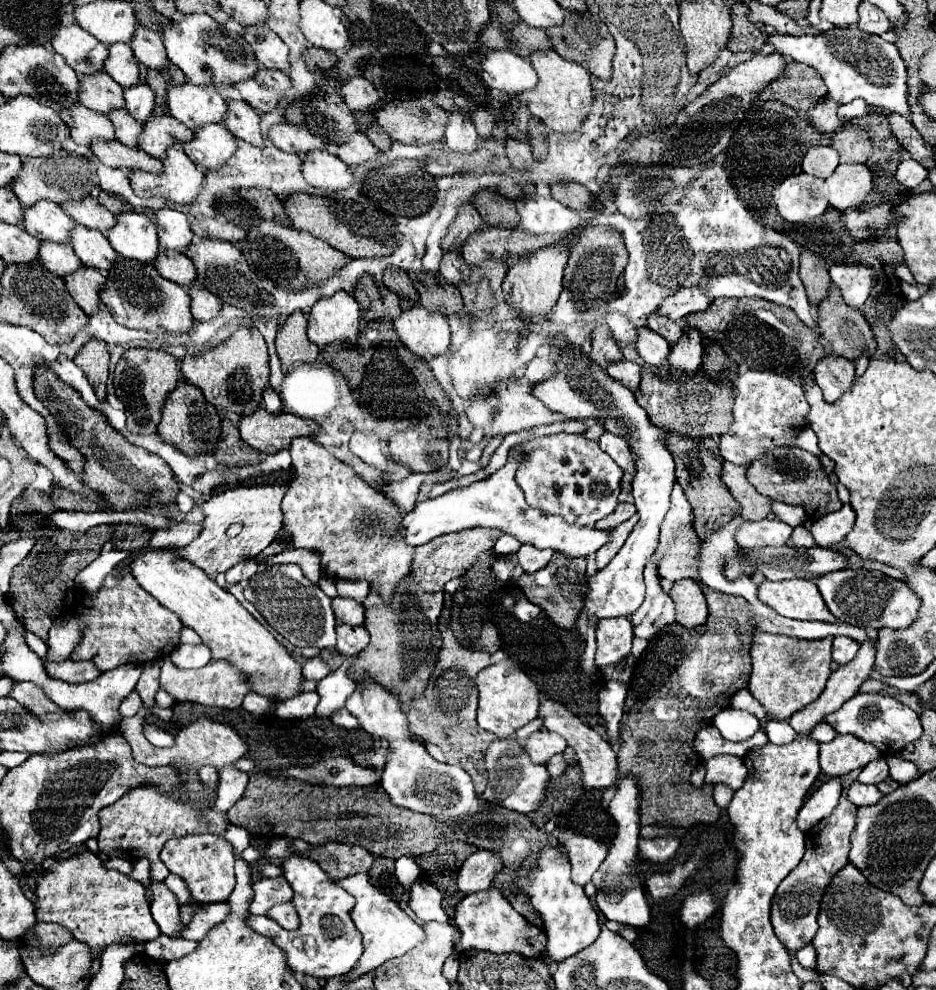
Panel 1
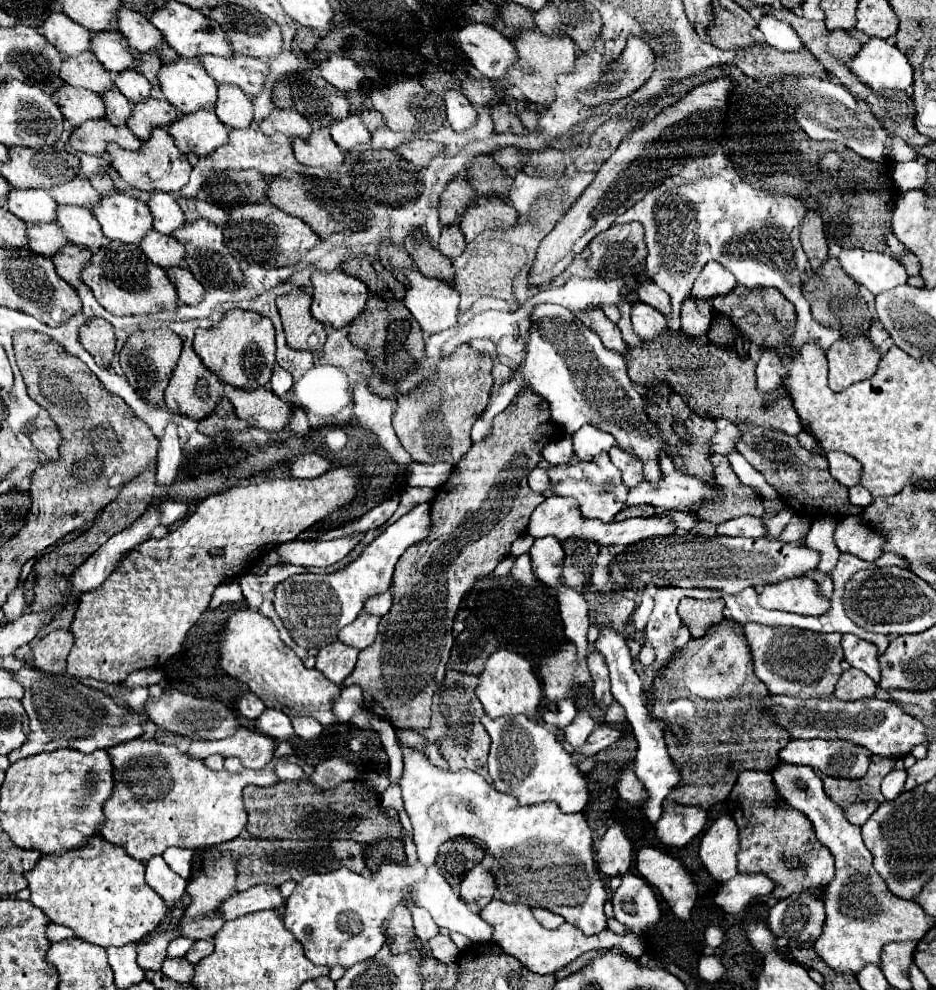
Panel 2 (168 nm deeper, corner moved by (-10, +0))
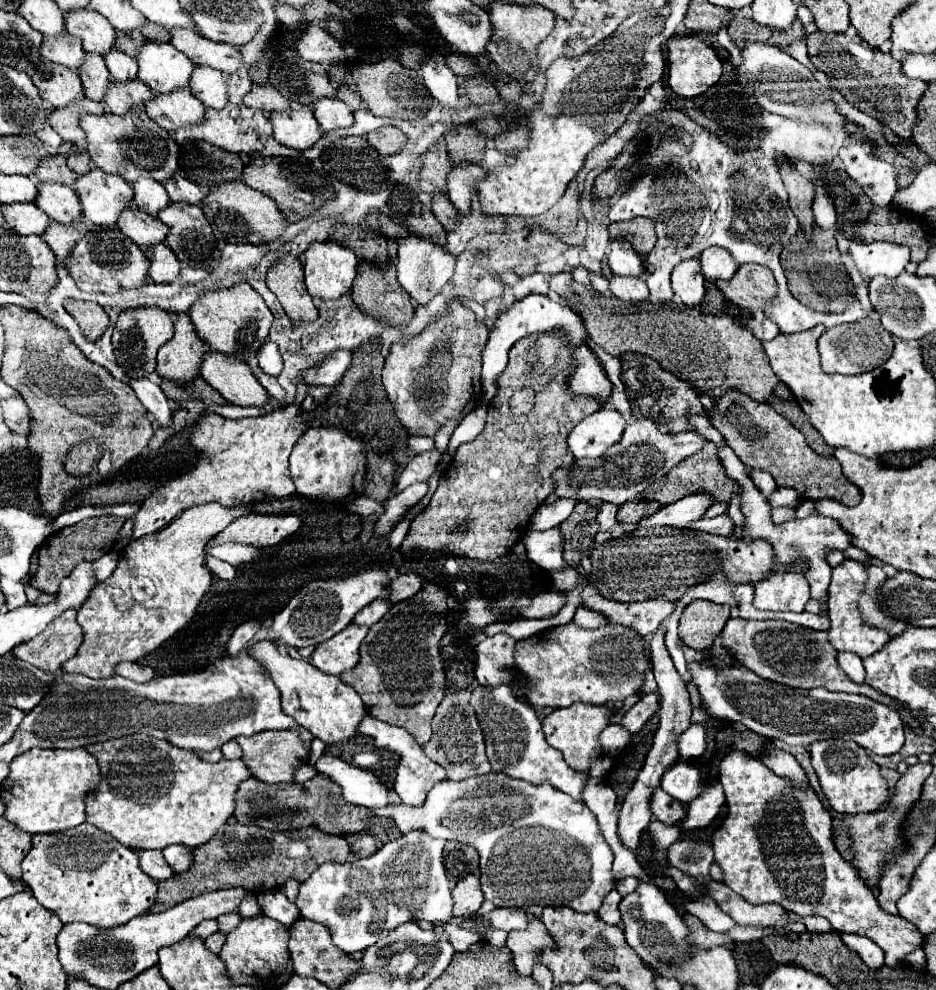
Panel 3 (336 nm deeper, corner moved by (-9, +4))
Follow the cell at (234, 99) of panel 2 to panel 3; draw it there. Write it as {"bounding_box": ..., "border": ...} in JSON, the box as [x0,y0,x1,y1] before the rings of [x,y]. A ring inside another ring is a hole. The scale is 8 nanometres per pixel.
{"bounding_box":[190,66,228,110],"border":[[[196,66],[190,92],[208,108],[222,110],[228,104],[228,82],[224,74],[208,66]]]}

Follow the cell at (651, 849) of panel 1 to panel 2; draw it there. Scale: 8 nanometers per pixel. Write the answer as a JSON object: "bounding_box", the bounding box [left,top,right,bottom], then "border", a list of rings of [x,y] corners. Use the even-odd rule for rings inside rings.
{"bounding_box":[655,800,707,846],"border":[[[673,800],[663,802],[663,816],[655,824],[657,838],[667,846],[685,846],[707,824],[707,810],[697,806],[683,806]]]}

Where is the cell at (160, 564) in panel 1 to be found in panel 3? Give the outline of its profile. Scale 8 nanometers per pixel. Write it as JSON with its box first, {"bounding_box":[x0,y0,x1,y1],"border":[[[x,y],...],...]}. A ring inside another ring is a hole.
{"bounding_box":[250,640,366,744],"border":[[[260,640],[250,646],[250,656],[262,664],[262,668],[278,686],[282,696],[282,710],[290,714],[300,726],[310,730],[314,738],[320,738],[326,744],[336,744],[356,734],[358,722],[362,720],[362,714],[366,714],[366,708],[354,688],[346,686],[338,676],[328,676],[320,672],[308,660],[296,660],[280,654],[278,646],[270,640]]]}

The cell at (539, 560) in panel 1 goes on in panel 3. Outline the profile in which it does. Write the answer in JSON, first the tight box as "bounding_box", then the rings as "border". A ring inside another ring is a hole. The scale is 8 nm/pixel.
{"bounding_box":[522,528,564,572],"border":[[[558,528],[546,532],[526,532],[522,544],[526,546],[526,556],[536,566],[546,572],[564,570],[562,558],[562,534]]]}

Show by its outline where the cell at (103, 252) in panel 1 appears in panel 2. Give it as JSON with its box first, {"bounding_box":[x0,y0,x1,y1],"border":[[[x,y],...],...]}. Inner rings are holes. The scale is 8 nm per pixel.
{"bounding_box":[57,206,105,252],"border":[[[57,206],[57,222],[67,234],[69,242],[77,246],[85,246],[97,252],[105,244],[99,222],[95,222],[91,210],[83,206]]]}

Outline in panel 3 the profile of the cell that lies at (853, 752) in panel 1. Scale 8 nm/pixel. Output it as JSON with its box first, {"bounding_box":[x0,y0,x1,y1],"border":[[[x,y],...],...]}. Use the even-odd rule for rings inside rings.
{"bounding_box":[808,740,888,814],"border":[[[818,740],[808,748],[812,768],[820,778],[820,786],[836,812],[862,814],[878,810],[888,796],[888,784],[880,772],[880,766],[870,760],[866,750],[848,740]]]}

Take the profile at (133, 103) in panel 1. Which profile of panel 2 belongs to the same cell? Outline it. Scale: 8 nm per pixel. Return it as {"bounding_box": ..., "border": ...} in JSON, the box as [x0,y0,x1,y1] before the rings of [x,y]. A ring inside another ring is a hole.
{"bounding_box":[115,68,151,102],"border":[[[133,68],[131,70],[123,70],[123,74],[115,76],[115,86],[131,102],[139,102],[139,100],[151,96],[151,84],[149,84],[149,80],[145,76],[141,76]]]}

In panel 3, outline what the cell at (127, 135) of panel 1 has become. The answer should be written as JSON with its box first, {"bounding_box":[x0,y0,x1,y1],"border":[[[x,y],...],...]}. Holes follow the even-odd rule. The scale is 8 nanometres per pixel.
{"bounding_box":[78,54,112,102],"border":[[[86,54],[86,62],[84,62],[82,70],[78,70],[78,74],[82,78],[86,98],[90,98],[94,102],[102,102],[112,84],[112,76],[106,70],[104,58],[96,56],[96,54]]]}

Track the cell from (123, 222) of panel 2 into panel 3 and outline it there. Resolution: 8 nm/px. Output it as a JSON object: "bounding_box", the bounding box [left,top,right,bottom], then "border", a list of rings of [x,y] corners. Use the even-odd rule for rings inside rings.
{"bounding_box":[74,168,134,228],"border":[[[98,168],[80,176],[74,184],[74,192],[82,200],[84,218],[106,228],[118,226],[120,214],[132,204],[134,198],[134,190],[128,182],[112,174],[102,174]]]}

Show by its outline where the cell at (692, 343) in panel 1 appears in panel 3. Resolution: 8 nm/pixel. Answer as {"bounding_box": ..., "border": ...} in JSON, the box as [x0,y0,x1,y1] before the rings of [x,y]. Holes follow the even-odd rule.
{"bounding_box":[672,258,704,308],"border":[[[698,258],[680,262],[672,272],[672,290],[688,308],[700,308],[704,302],[704,278],[700,274]]]}

